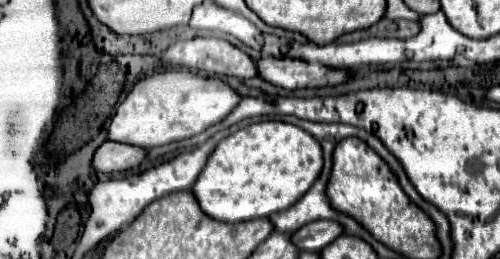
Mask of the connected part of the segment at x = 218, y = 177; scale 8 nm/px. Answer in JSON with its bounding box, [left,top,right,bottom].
[192,122,320,224]

